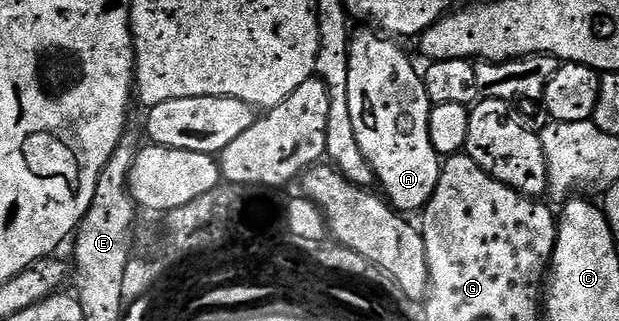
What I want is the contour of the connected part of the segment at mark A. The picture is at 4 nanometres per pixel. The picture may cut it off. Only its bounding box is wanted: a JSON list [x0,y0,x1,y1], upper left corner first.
[348,28,442,215]

